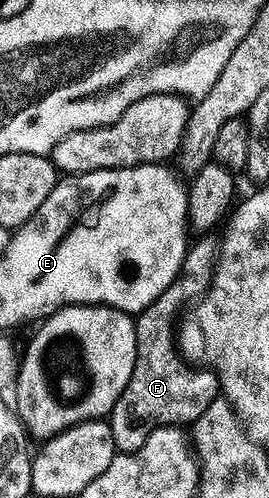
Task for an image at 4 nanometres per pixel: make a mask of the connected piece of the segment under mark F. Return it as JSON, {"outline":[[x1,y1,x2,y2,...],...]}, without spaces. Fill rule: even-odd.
{"outline":[[201,235,196,239,198,241,194,245,192,242,186,248,181,270,171,287,167,287,167,291,163,291,163,295,159,295,159,299,152,301,142,313,136,314,133,323,137,344,135,367,127,387,123,387,123,395,119,395,113,412,107,418,113,441,122,453,134,453,143,447,151,431,164,425,192,426,219,395,217,377,212,369,190,365,177,348,175,326,187,307,204,297,209,290,217,257,221,254,221,242,217,237]]}

